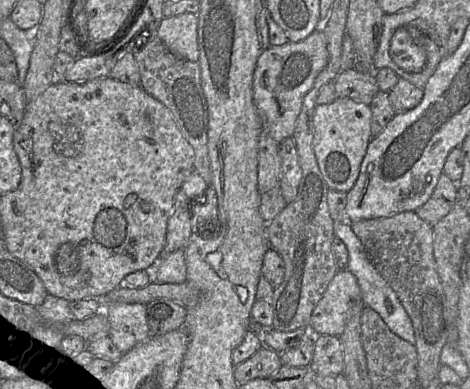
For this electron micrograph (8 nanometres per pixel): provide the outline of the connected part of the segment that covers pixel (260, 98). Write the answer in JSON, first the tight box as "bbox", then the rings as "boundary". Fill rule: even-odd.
{"bbox":[253,28,327,144],"boundary":[[[320,28],[300,42],[270,46],[259,56],[253,74],[253,100],[262,128],[279,144],[292,137],[303,98],[327,62],[327,42]]]}

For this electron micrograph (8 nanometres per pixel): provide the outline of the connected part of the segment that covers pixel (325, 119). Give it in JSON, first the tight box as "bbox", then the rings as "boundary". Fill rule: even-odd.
{"bbox":[313,98,371,192],"boundary":[[[337,98],[329,104],[316,105],[313,114],[313,150],[320,171],[331,190],[349,192],[354,186],[371,134],[369,104],[350,98]]]}

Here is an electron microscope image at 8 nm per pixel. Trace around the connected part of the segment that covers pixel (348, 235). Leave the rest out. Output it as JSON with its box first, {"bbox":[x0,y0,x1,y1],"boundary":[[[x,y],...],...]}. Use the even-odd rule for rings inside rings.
{"bbox":[333,220,415,346],"boundary":[[[335,220],[333,233],[348,249],[349,259],[347,269],[351,271],[357,279],[361,289],[361,300],[365,306],[377,312],[394,334],[415,346],[414,330],[410,317],[399,301],[396,293],[386,283],[371,262],[363,243],[353,232],[351,223],[342,223],[341,221]]]}

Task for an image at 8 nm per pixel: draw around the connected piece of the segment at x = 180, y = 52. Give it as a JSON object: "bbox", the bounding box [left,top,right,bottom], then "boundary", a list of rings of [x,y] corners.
{"bbox":[157,14,199,62],"boundary":[[[198,14],[164,17],[158,26],[157,37],[179,58],[192,62],[199,60]]]}

